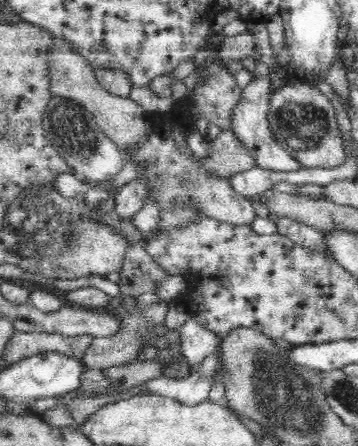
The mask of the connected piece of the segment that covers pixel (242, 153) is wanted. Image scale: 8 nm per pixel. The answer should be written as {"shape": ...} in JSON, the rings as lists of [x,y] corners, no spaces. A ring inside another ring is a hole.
{"shape":[[[221,130],[211,144],[208,155],[204,158],[196,156],[210,174],[229,179],[232,175],[256,166],[251,151],[233,134],[232,130]]]}

